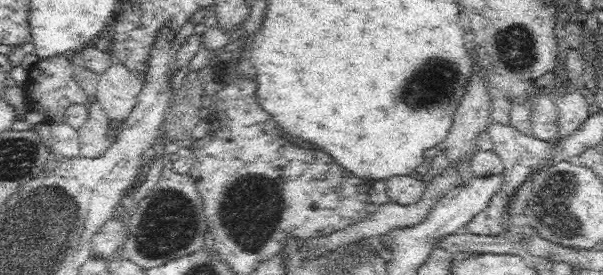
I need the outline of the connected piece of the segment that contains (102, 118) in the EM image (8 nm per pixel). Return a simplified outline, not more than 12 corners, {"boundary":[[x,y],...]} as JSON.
{"boundary":[[98,101],[76,129],[80,156],[97,158],[109,148],[113,123]]}

